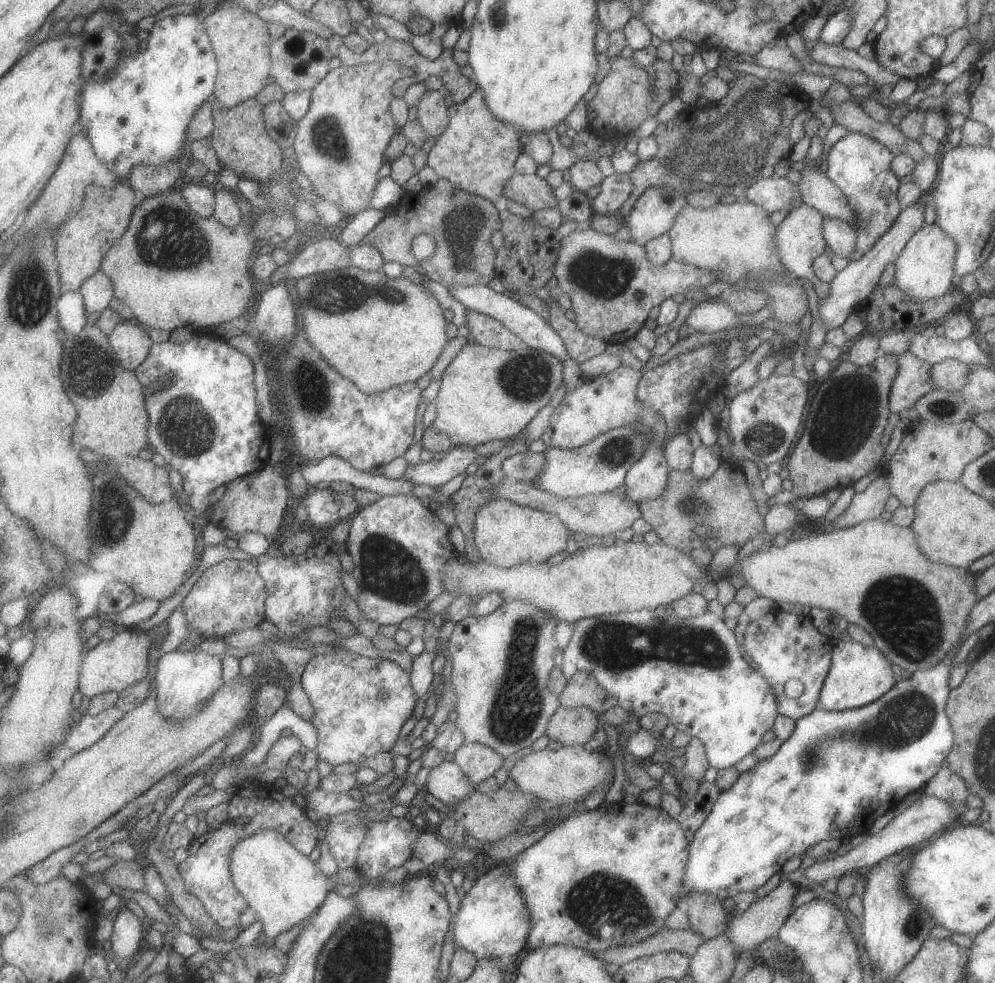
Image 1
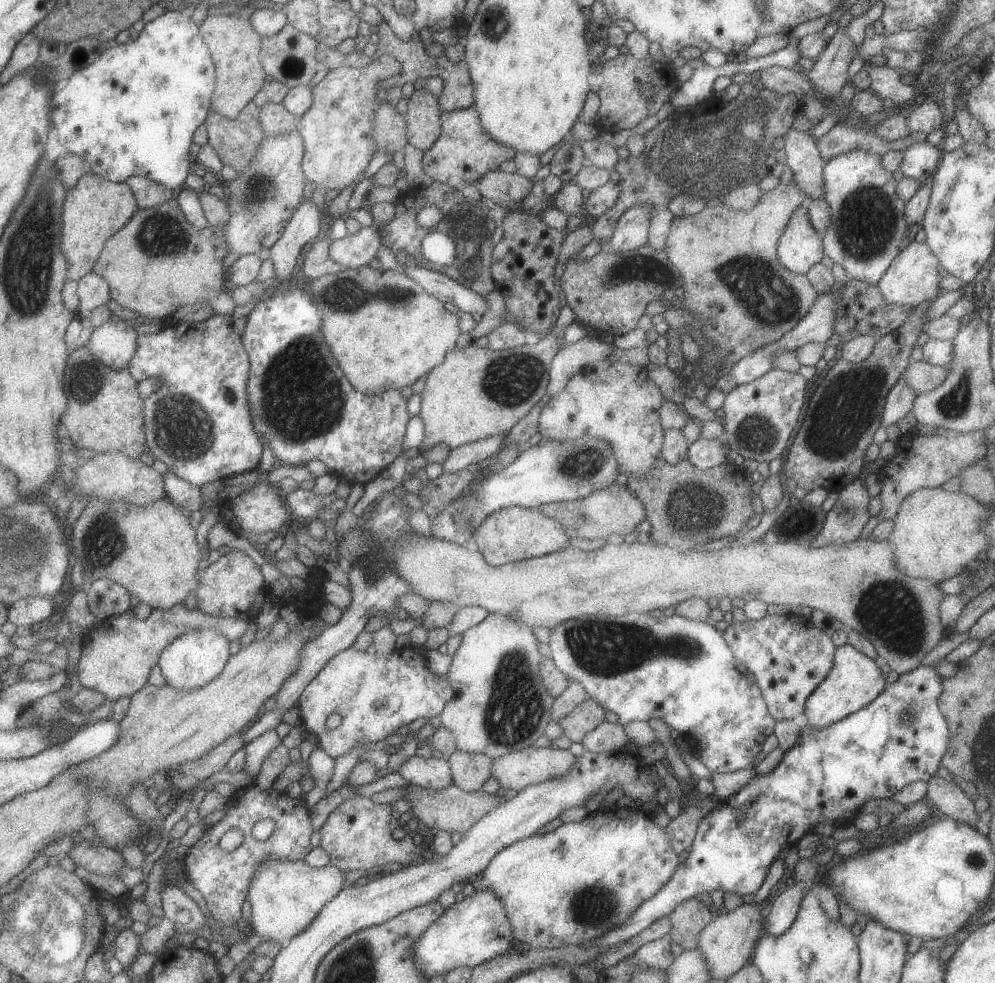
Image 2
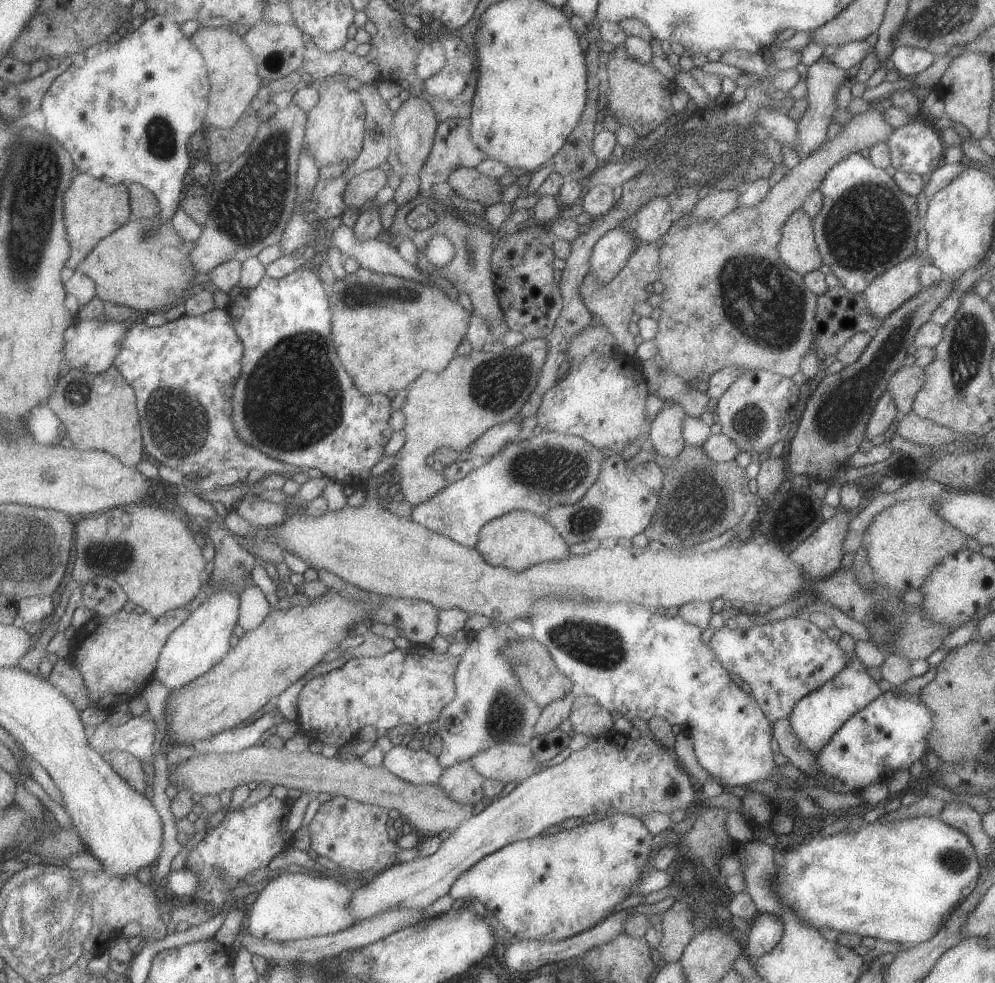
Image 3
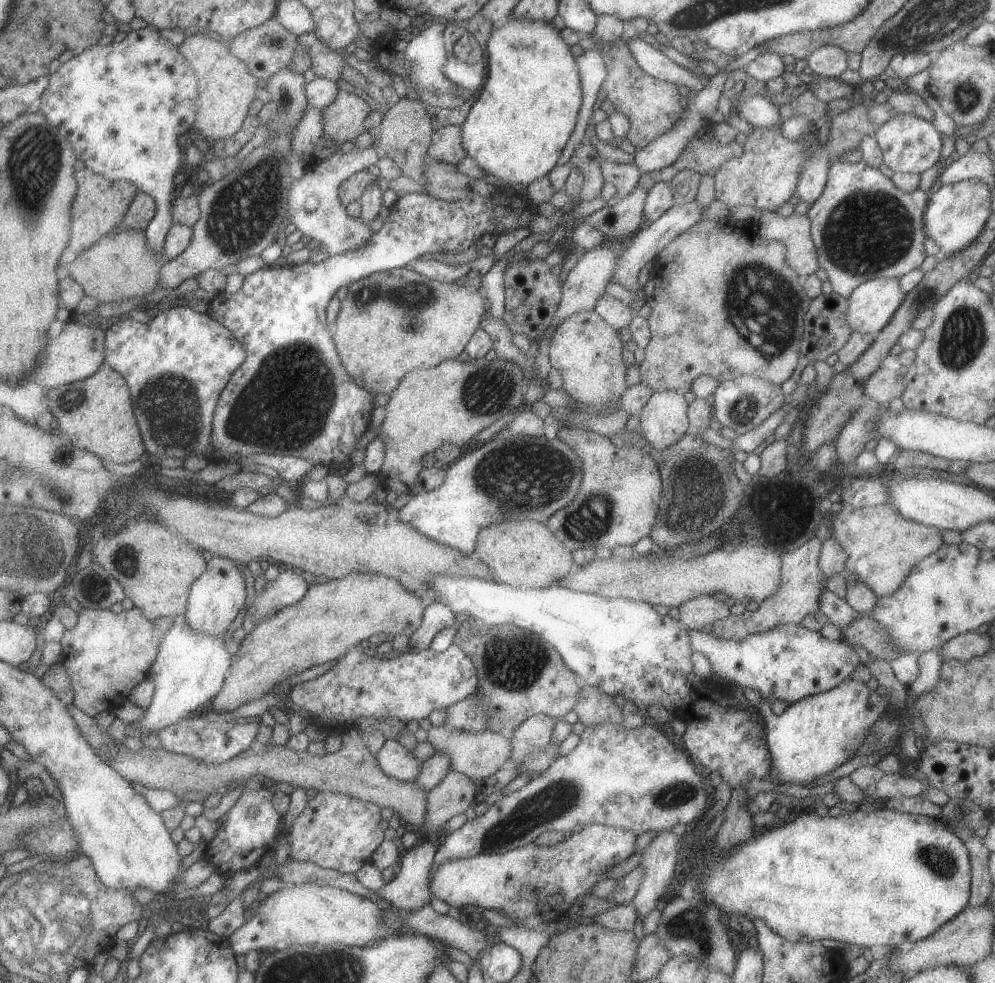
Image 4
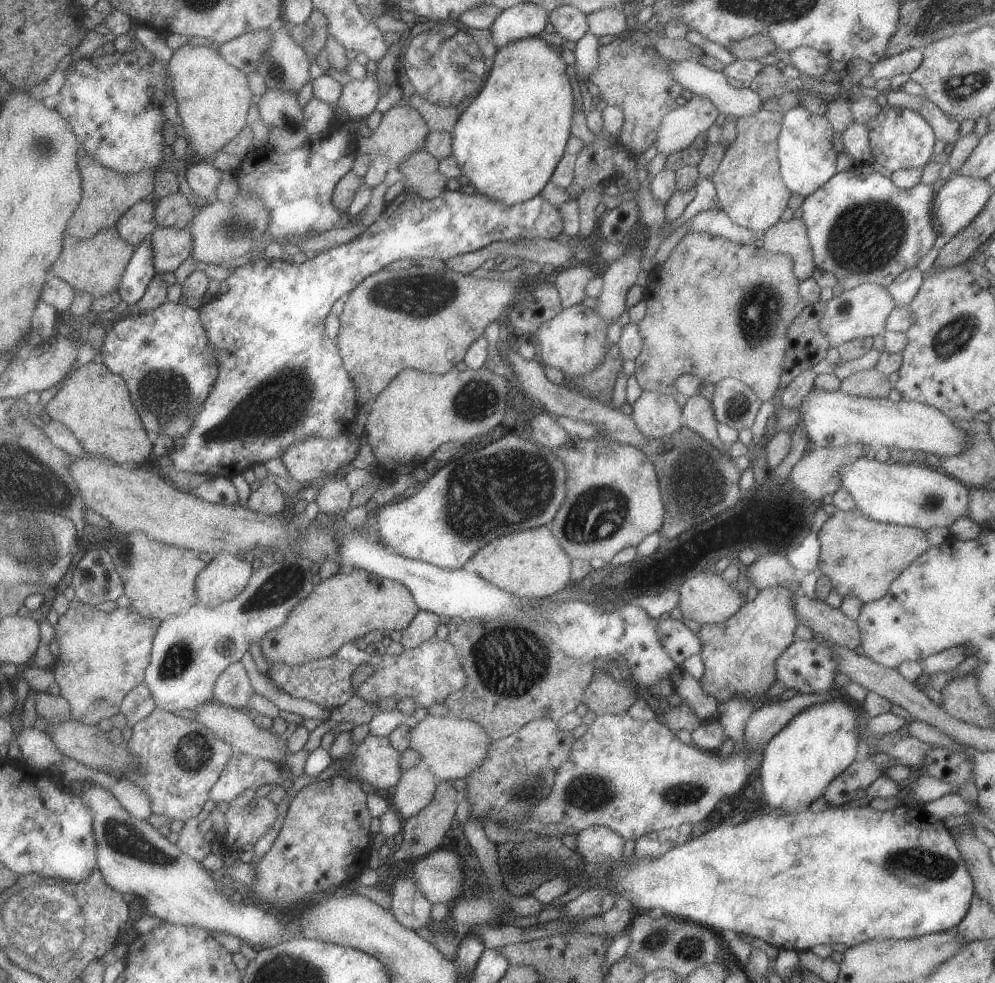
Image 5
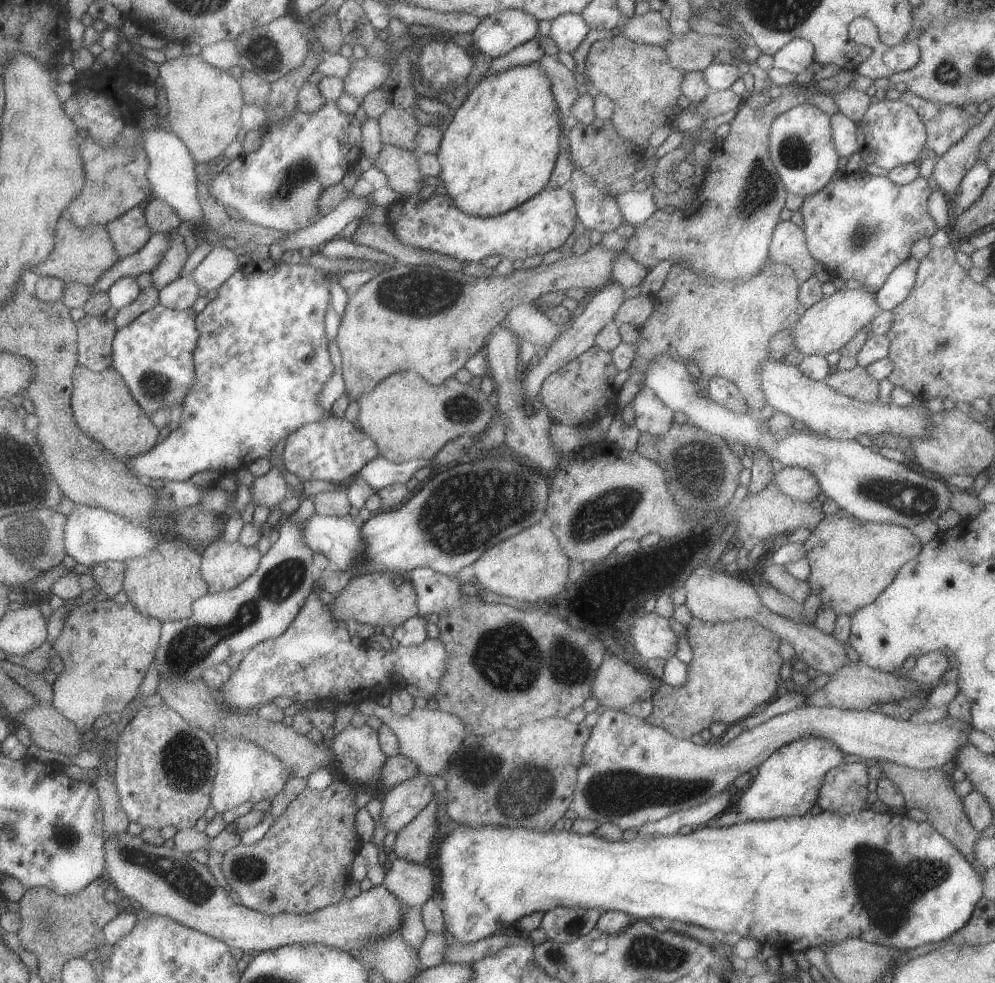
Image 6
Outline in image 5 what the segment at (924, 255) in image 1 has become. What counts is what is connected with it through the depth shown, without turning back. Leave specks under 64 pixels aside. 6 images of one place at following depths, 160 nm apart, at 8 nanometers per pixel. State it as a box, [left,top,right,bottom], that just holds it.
[819,283,899,347]

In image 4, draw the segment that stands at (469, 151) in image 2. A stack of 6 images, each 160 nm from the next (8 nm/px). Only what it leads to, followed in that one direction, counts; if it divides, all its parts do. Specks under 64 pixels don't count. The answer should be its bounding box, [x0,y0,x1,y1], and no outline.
[427,125,467,165]

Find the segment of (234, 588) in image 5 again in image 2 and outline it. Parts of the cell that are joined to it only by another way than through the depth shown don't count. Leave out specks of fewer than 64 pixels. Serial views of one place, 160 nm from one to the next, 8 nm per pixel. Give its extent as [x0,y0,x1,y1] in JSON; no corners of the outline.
[158,628,230,690]

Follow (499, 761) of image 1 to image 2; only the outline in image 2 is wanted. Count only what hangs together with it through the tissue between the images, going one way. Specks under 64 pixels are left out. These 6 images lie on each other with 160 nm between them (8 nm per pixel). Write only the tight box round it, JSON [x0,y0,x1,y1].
[445,752,491,792]

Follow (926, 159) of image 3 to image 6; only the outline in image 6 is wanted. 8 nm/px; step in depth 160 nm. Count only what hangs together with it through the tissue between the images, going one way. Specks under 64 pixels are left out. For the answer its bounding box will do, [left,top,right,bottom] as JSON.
[855,98,926,171]

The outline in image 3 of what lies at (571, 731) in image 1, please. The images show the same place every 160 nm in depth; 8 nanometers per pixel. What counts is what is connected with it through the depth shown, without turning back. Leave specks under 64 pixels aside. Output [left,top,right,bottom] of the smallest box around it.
[568,695,613,738]

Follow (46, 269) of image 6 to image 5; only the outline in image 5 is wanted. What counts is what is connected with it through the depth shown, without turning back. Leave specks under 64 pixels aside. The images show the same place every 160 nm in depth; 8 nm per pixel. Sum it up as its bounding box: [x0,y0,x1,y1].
[46,226,135,298]

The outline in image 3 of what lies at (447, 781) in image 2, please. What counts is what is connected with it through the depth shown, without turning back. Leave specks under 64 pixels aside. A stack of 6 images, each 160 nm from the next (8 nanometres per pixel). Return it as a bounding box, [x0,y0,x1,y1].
[382,745,443,785]

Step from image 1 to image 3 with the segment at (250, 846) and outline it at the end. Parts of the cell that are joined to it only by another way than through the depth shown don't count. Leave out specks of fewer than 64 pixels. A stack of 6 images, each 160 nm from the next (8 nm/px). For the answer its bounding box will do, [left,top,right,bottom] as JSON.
[245,874,353,942]

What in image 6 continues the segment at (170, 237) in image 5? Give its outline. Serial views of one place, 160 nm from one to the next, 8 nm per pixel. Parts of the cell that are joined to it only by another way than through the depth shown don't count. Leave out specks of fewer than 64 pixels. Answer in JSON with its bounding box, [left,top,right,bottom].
[90,233,169,292]

